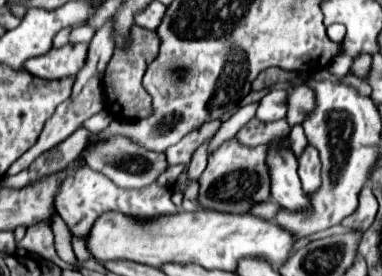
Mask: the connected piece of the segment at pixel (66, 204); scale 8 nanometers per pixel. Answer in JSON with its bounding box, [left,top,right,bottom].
[54,162,180,240]

